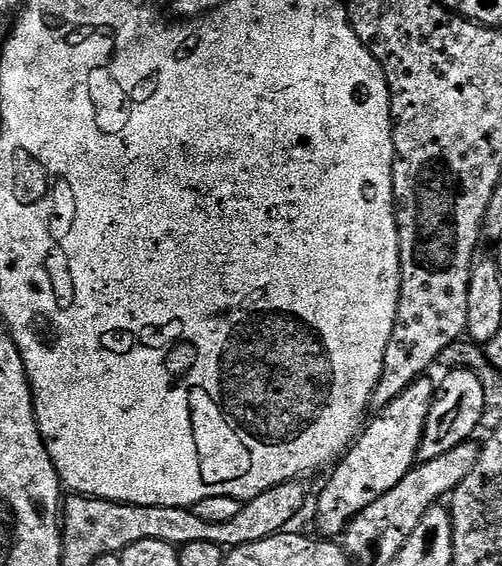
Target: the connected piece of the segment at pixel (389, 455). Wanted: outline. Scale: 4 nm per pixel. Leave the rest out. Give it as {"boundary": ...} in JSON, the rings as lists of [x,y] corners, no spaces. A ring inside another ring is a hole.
{"boundary":[[[423,378],[391,404],[385,405],[381,409],[382,416],[365,425],[364,431],[355,439],[352,447],[329,473],[330,481],[318,500],[322,507],[323,537],[341,537],[367,508],[382,499],[384,494],[388,494],[410,473],[422,451],[422,435],[435,399],[436,384],[430,378]]]}

